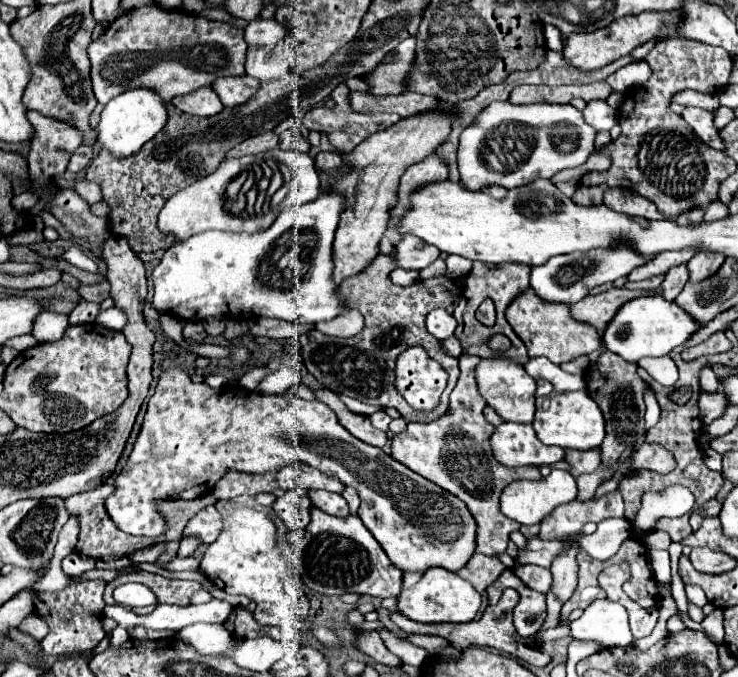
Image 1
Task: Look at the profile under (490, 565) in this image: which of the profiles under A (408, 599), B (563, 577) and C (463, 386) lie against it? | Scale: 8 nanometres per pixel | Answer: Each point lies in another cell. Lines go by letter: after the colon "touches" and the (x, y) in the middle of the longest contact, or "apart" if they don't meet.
A: touches (468, 582)
B: apart
C: touches (485, 554)

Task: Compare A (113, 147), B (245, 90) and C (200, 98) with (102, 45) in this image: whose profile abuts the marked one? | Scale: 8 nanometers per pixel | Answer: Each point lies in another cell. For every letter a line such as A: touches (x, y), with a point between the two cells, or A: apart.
A: touches (138, 88)
B: touches (225, 76)
C: touches (189, 92)

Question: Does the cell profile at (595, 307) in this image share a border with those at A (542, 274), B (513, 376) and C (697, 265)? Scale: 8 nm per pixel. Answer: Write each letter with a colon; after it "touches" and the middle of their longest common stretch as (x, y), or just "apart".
A: touches (579, 300)
B: apart
C: apart

